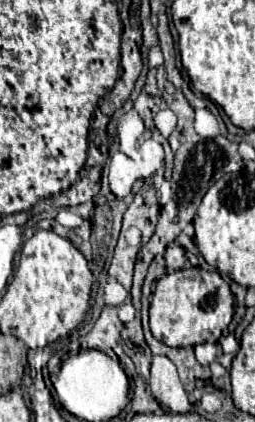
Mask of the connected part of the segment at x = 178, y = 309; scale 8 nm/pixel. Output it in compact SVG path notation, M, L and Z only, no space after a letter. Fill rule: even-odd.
M185 267L165 273L153 289L149 323L157 341L169 347L195 347L197 343L215 343L233 319L233 293L217 271Z

